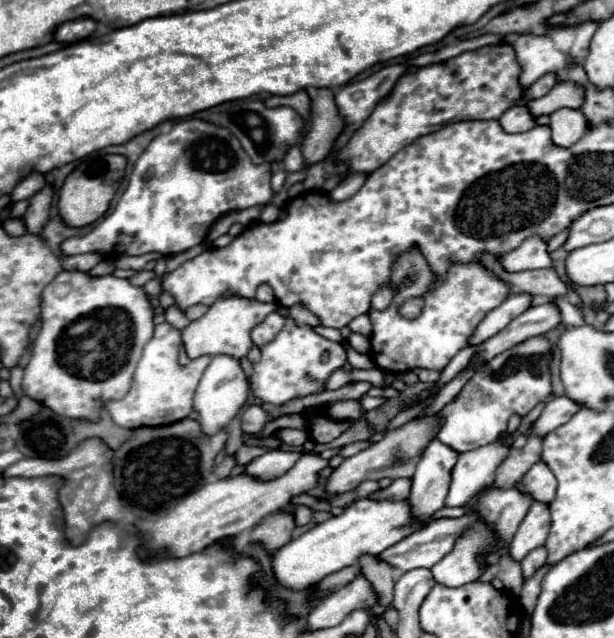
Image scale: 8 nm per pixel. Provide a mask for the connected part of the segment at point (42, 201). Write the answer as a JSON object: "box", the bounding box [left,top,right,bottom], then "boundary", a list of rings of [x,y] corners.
{"box":[25,183,53,235],"boundary":[[[49,183],[29,199],[29,209],[25,213],[29,233],[33,233],[33,235],[41,233],[41,229],[43,229],[47,217],[49,217],[51,199],[53,199],[53,187]]]}

